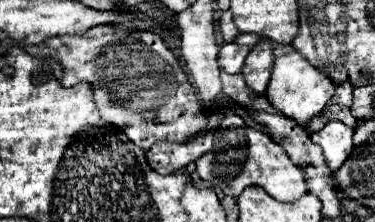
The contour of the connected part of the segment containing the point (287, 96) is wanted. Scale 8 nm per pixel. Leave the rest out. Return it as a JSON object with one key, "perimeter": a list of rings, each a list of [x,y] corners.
{"perimeter":[[[287,54],[275,60],[265,96],[273,108],[277,108],[281,114],[285,114],[287,118],[295,120],[299,126],[305,128],[315,116],[321,114],[325,104],[331,100],[333,92],[335,84],[331,82],[329,76],[323,76],[323,72],[307,64],[307,60],[303,60],[299,54]]]}

